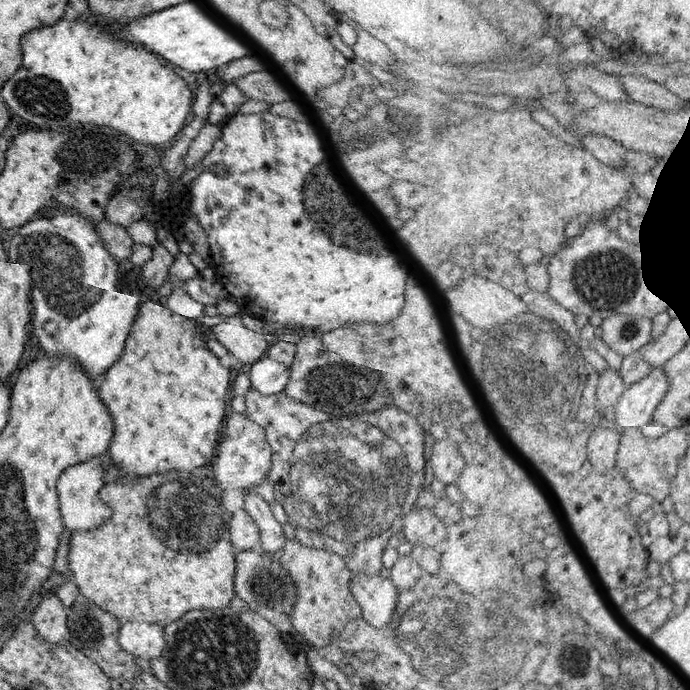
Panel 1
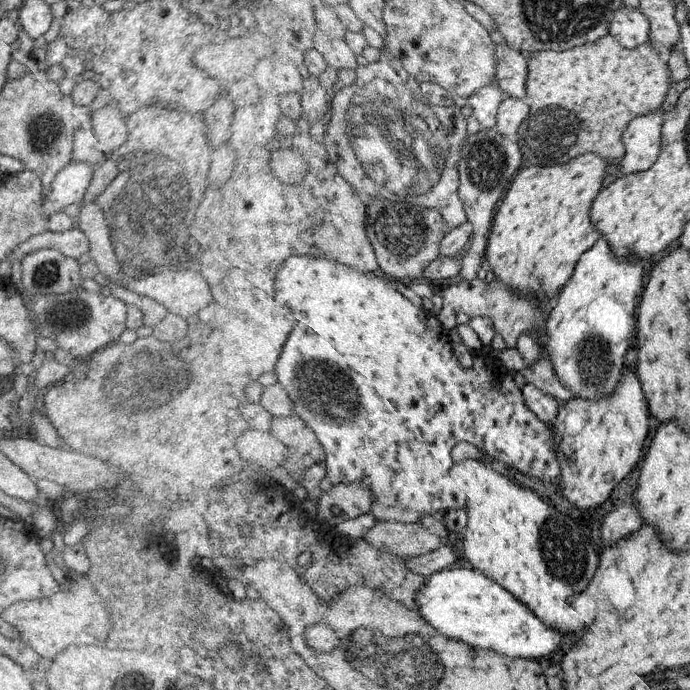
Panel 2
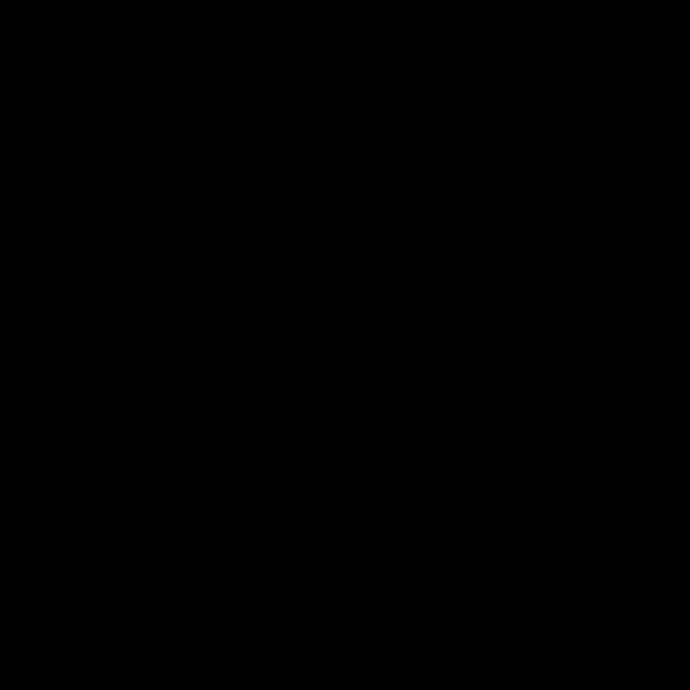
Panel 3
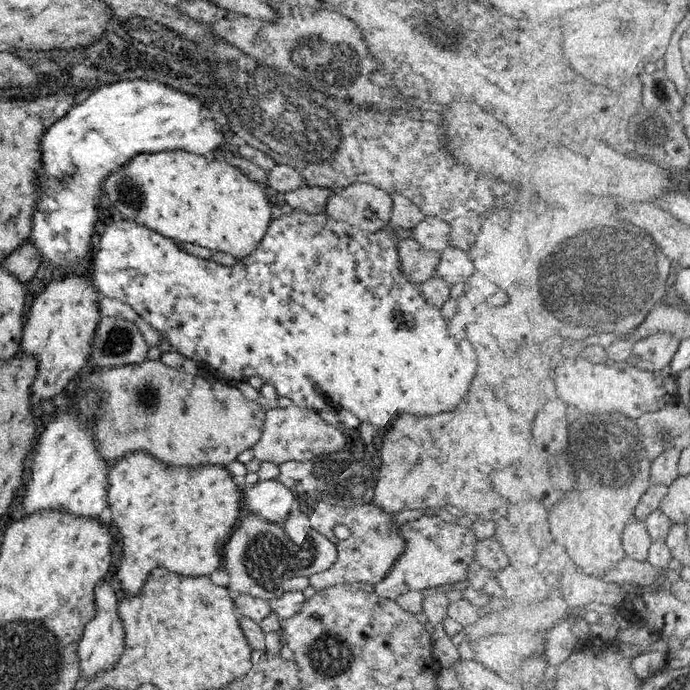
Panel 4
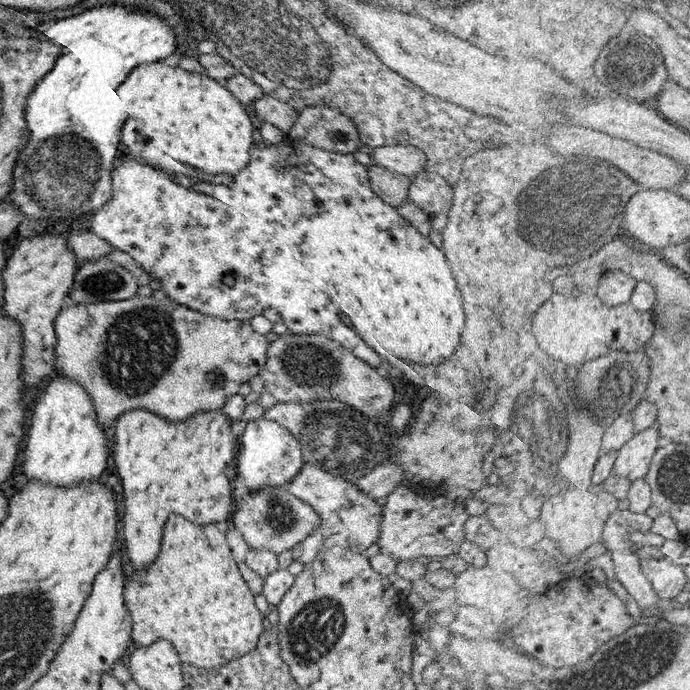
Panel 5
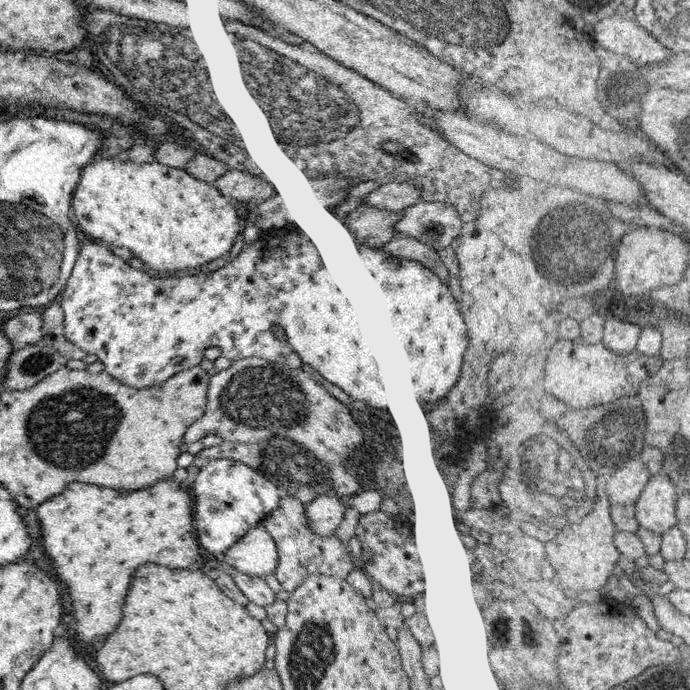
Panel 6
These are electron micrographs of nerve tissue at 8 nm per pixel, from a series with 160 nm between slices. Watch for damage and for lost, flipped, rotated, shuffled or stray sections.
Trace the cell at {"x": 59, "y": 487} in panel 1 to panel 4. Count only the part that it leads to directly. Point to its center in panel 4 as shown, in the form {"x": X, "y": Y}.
{"x": 103, "y": 639}

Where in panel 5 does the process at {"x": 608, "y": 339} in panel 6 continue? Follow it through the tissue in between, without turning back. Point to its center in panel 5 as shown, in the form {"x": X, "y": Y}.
{"x": 614, "y": 288}

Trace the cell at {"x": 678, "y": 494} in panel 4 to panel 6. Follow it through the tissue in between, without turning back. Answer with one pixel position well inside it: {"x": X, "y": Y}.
{"x": 656, "y": 511}

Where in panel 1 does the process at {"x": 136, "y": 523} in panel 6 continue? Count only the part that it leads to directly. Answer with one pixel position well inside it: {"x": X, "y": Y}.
{"x": 167, "y": 392}

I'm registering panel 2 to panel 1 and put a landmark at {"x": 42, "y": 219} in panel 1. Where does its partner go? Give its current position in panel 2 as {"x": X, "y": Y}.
{"x": 595, "y": 419}

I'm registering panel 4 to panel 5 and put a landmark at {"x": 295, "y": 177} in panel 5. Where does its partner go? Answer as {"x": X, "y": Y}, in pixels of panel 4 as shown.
{"x": 306, "y": 268}

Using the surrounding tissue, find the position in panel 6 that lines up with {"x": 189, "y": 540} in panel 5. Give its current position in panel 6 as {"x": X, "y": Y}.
{"x": 163, "y": 575}

